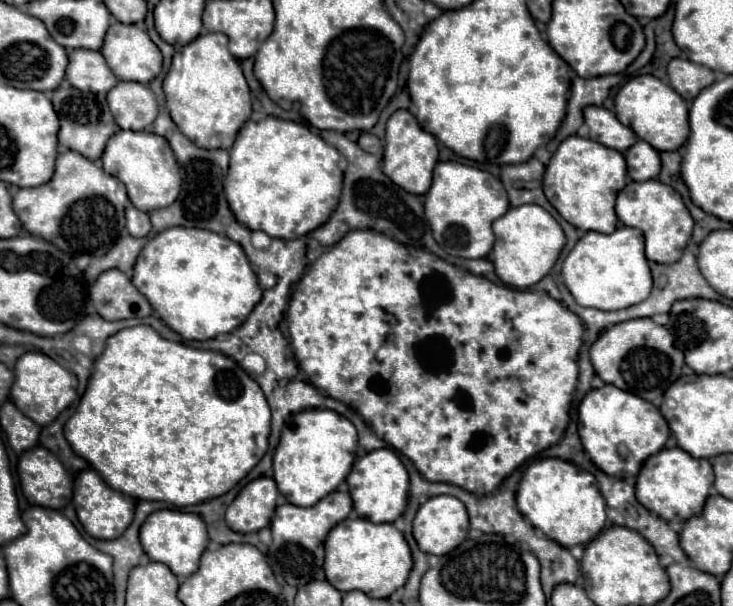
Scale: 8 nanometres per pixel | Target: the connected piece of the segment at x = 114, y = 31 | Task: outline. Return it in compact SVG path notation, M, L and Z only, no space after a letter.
M115 22L105 36L105 44L101 48L101 54L105 56L105 60L109 62L111 70L117 74L119 80L133 80L133 82L149 84L163 68L161 50L151 42L147 30L143 30L143 26L139 26L139 24L127 26L127 24Z

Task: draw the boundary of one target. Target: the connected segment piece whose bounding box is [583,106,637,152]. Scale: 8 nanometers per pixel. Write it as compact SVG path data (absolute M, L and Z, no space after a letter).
M587 106L583 110L585 122L589 126L589 138L595 142L601 142L603 146L609 146L613 150L625 152L629 146L637 142L637 136L629 126L623 126L617 116L601 106Z

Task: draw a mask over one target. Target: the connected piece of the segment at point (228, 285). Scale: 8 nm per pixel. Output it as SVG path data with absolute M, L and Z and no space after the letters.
M185 226L167 228L147 242L135 262L133 284L149 298L159 318L185 340L209 340L235 330L263 294L237 242L211 230Z

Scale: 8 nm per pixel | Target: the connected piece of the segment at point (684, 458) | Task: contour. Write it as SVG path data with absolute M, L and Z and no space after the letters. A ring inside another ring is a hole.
M681 448L661 450L647 458L645 466L641 468L635 484L637 500L657 516L669 522L685 522L691 516L699 514L705 506L705 500L711 494L713 486L713 468L705 458L693 458Z

